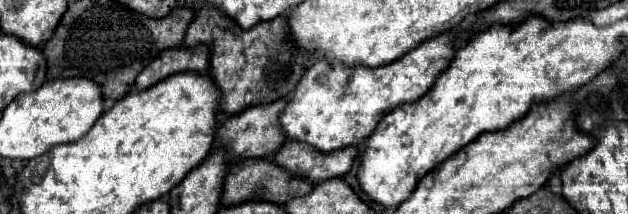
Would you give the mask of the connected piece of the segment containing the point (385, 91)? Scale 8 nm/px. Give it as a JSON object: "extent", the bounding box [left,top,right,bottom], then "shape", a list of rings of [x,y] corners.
{"extent":[280,34,452,154],"shape":[[[440,34],[438,38],[422,42],[392,64],[376,70],[368,70],[364,66],[344,70],[340,62],[316,60],[294,88],[284,112],[280,114],[280,126],[286,138],[308,142],[324,154],[346,146],[360,146],[388,110],[400,104],[410,104],[420,98],[420,94],[426,94],[436,74],[446,70],[452,58],[452,42],[448,42],[448,34]]]}

